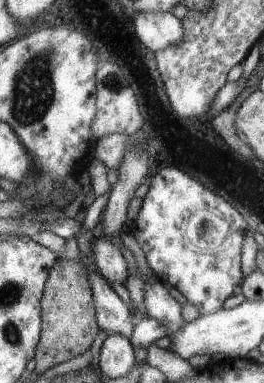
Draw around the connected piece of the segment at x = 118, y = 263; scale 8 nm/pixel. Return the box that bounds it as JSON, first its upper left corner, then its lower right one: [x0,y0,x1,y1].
[91,235,128,284]

